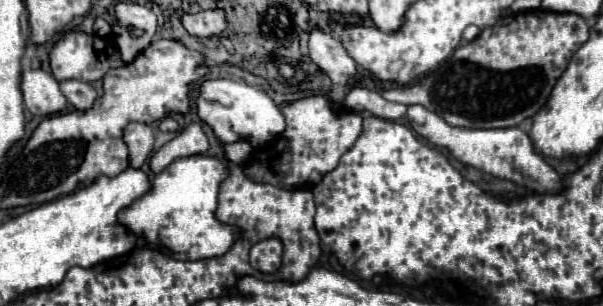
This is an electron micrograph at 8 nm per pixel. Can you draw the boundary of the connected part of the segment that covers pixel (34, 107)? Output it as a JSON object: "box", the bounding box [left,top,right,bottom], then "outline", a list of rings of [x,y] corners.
{"box":[22,70,66,116],"outline":[[[46,70],[22,72],[22,96],[24,106],[34,116],[50,116],[66,108],[66,98],[60,92],[56,78]]]}

